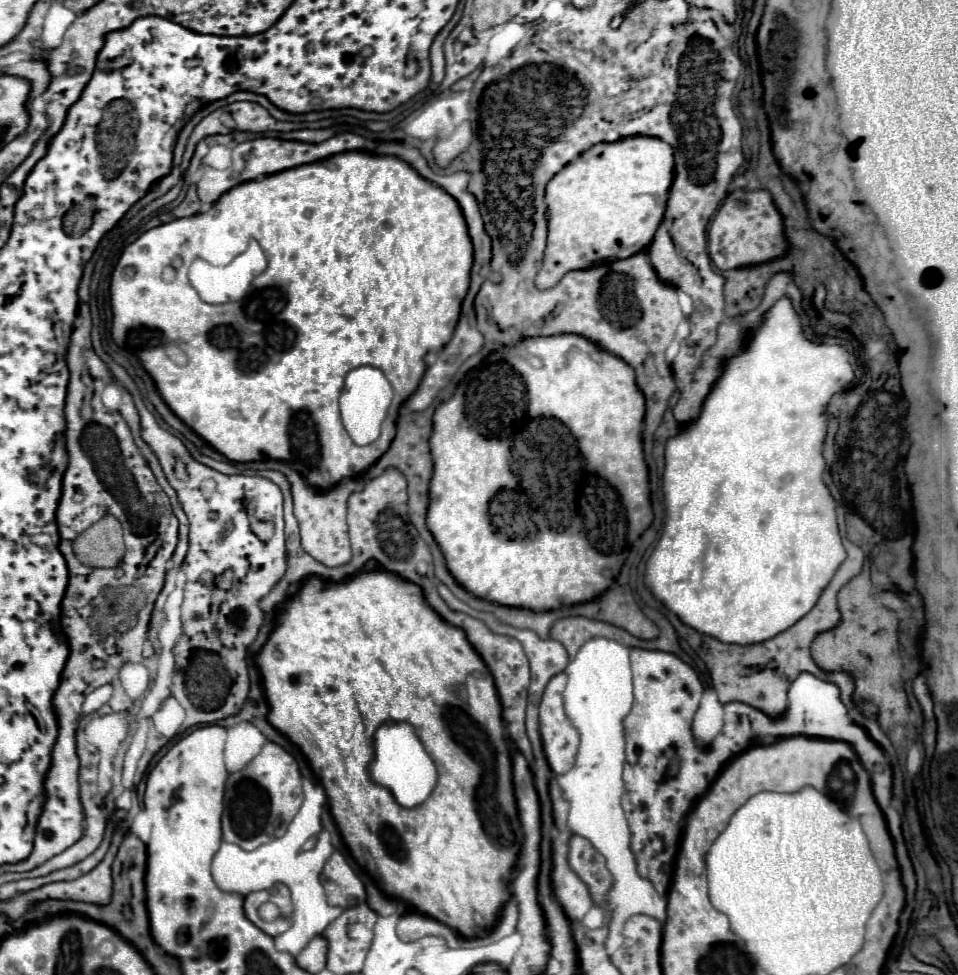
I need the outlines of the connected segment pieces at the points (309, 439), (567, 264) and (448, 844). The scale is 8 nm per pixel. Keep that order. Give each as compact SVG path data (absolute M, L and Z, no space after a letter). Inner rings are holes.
M342 152L342 154L328 156L324 160L312 162L312 164L302 164L298 168L288 168L288 170L264 176L262 180L242 182L234 186L232 190L224 192L212 204L208 212L194 214L192 218L178 218L176 222L166 222L166 224L146 230L136 242L132 242L124 250L124 254L120 256L112 272L112 282L110 282L110 304L112 304L112 314L114 314L112 338L118 346L122 346L122 342L128 342L132 348L136 348L136 356L140 358L146 372L152 376L160 396L170 406L170 410L184 424L188 424L196 434L200 434L208 444L212 444L218 452L222 452L228 460L234 460L234 462L260 460L264 456L274 458L274 460L288 460L304 476L304 480L310 486L326 490L344 478L352 478L364 472L388 450L396 434L398 408L416 390L424 374L424 368L426 368L424 354L430 350L440 350L452 338L452 332L460 316L462 300L470 286L472 260L474 260L474 250L472 250L472 240L468 236L464 214L458 202L444 188L428 182L416 170L412 170L408 162L396 156ZM250 238L258 240L260 246L264 246L268 268L260 276L254 278L248 296L240 302L232 302L224 306L208 306L206 302L200 302L200 296L194 292L194 288L188 282L188 266L192 264L192 260L208 258L208 262L226 262L228 254L240 254L240 250L244 250Z
M652 136L602 142L572 160L546 186L548 246L536 286L552 288L570 270L630 258L648 248L662 222L672 180L672 146Z
M368 566L368 570L360 570L360 574L356 574L356 578L352 578L352 582L340 582L340 586L324 586L324 582L320 582L320 578L312 578L312 582L304 582L304 586L300 586L300 594L296 594L296 598L288 598L288 602L280 604L278 616L276 616L276 626L274 626L272 634L268 636L268 642L254 656L254 662L260 668L260 674L264 678L262 684L264 684L264 694L266 694L268 706L270 706L270 712L268 712L270 724L276 726L276 730L280 730L282 734L286 734L294 744L298 744L300 750L304 752L304 756L308 758L314 774L320 778L320 782L326 790L330 810L334 814L338 830L340 830L346 846L350 848L354 860L360 866L364 866L364 860L366 860L366 864L368 864L368 860L372 862L372 868L368 872L372 872L372 878L378 882L378 886L388 896L396 896L396 898L410 902L418 912L428 914L428 916L456 928L466 938L478 936L480 930L494 926L494 922L502 910L502 904L510 898L508 878L514 870L514 862L516 862L516 856L522 846L522 830L520 830L516 798L514 798L514 790L512 790L512 760L510 760L510 748L508 748L508 740L506 740L504 724L502 724L502 706L500 706L500 700L498 700L498 694L494 688L492 674L490 674L488 666L484 666L484 660L480 658L480 654L476 654L472 644L464 638L464 630L444 622L440 618L440 614L436 614L436 610L432 610L432 606L428 606L420 586L416 586L412 582L404 582L404 578L400 578L398 574L392 574L388 570L376 570L376 566ZM398 722L408 722L416 728L416 734L418 734L424 750L428 752L428 756L434 760L434 766L438 772L438 780L436 780L432 794L414 808L400 806L388 788L372 782L370 772L368 772L368 766L374 760L376 730L382 724L398 724Z

